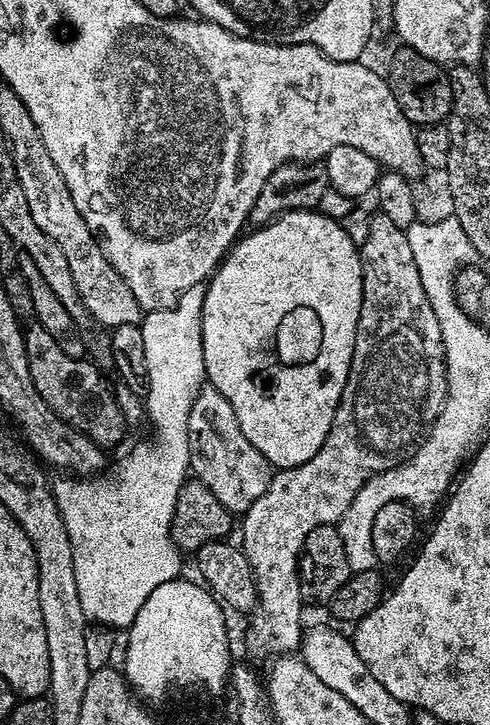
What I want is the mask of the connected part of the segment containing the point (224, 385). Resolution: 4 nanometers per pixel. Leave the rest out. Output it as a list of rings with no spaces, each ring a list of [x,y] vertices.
[[[320,210],[282,212],[268,223],[272,222],[273,224],[268,224],[265,228],[250,233],[249,236],[241,235],[228,249],[216,271],[212,273],[206,284],[204,305],[201,310],[201,334],[207,383],[213,384],[222,394],[222,398],[230,402],[230,406],[234,408],[234,418],[238,418],[238,426],[242,426],[242,434],[250,438],[250,442],[268,459],[269,464],[283,470],[314,458],[314,454],[318,454],[319,448],[326,442],[331,424],[334,422],[354,354],[355,331],[358,330],[358,318],[364,297],[364,261],[361,249],[352,241],[345,225],[340,220],[338,222],[323,216]]]

